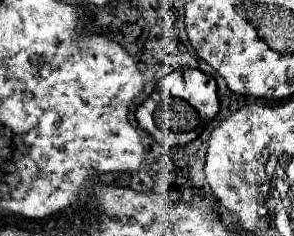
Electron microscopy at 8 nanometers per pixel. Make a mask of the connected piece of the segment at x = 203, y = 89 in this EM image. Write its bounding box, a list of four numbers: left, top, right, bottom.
[157,68,219,126]

